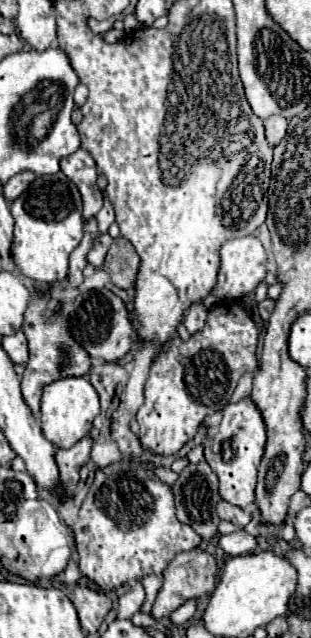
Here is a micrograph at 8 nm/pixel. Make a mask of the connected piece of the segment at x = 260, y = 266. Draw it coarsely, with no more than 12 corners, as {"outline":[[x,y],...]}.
{"outline":[[256,236],[220,248],[214,296],[234,302],[266,276],[266,250]]}

